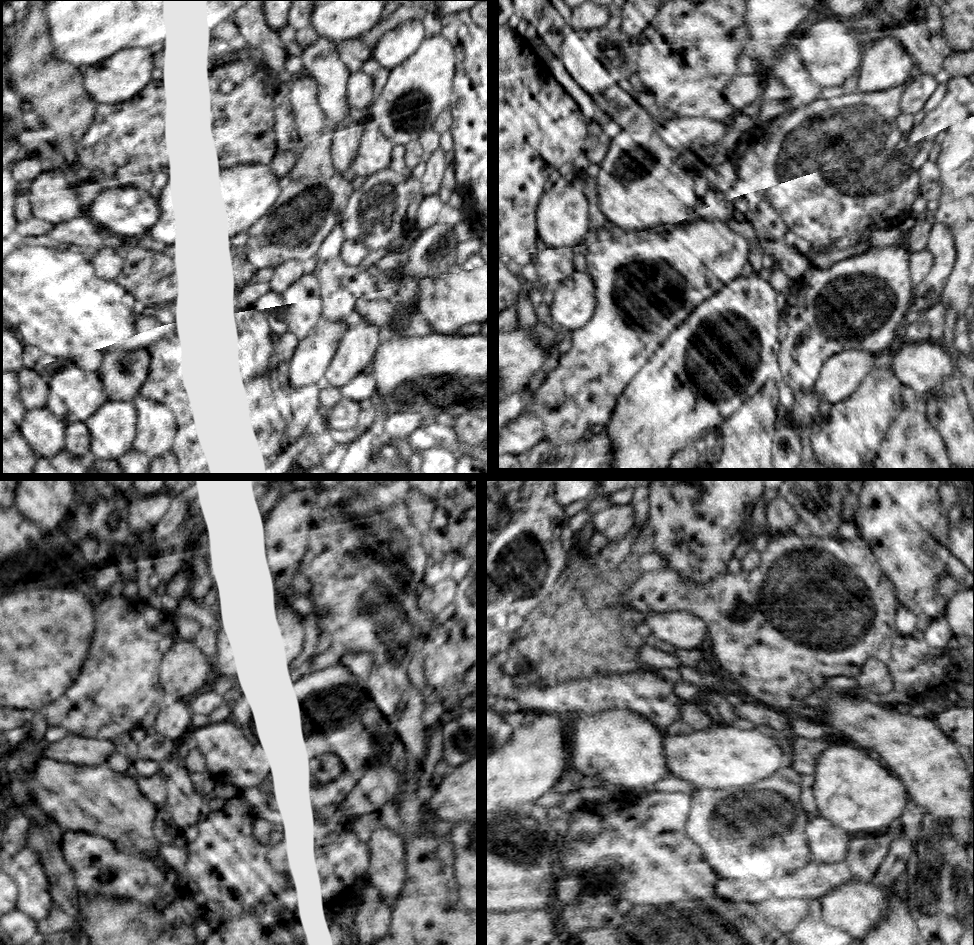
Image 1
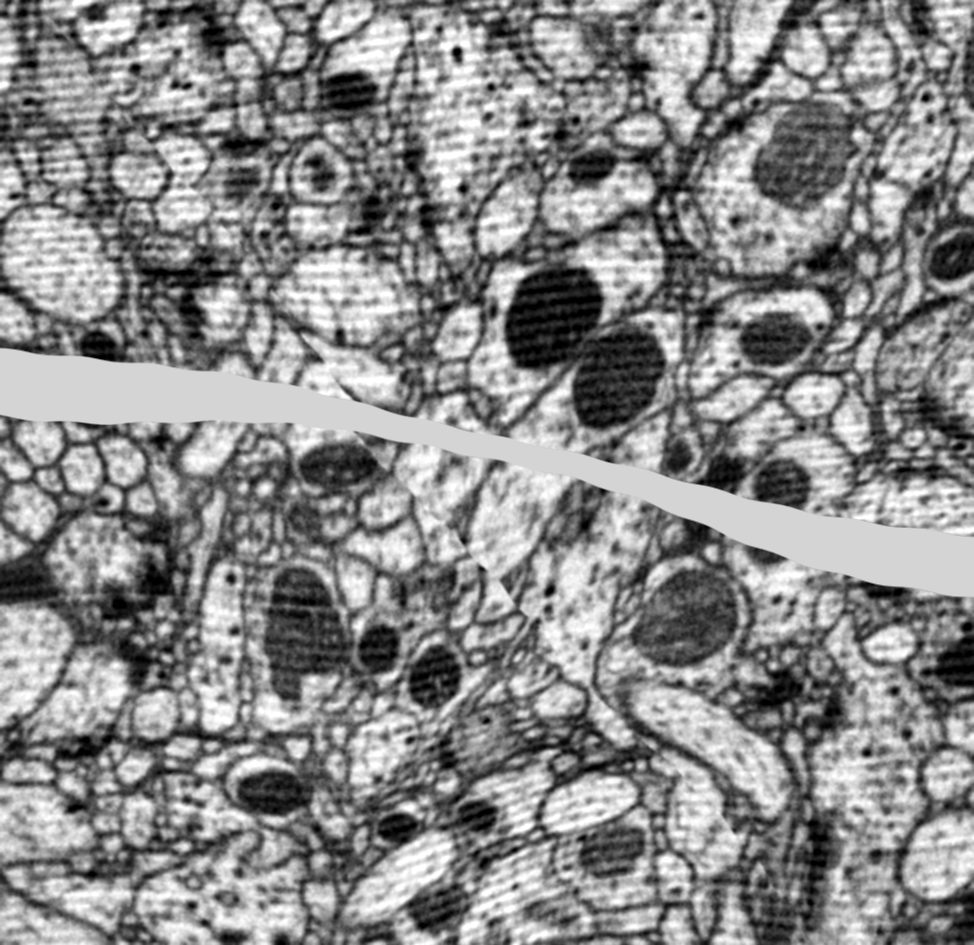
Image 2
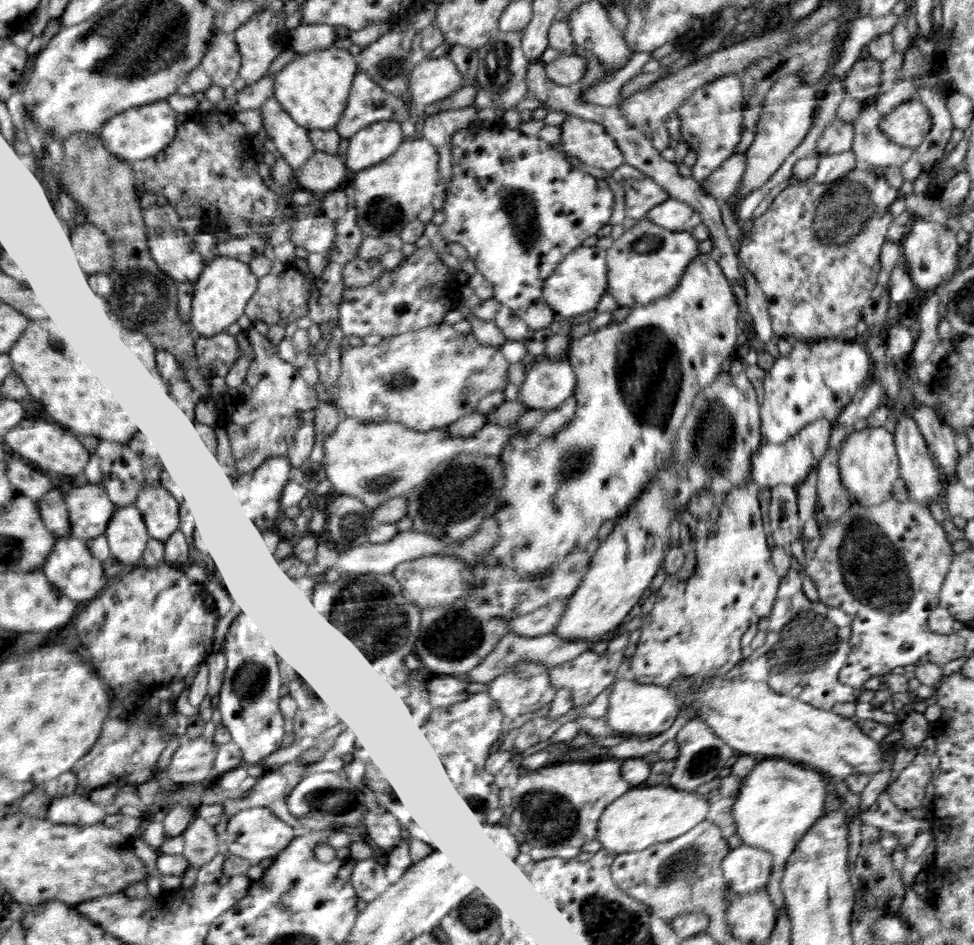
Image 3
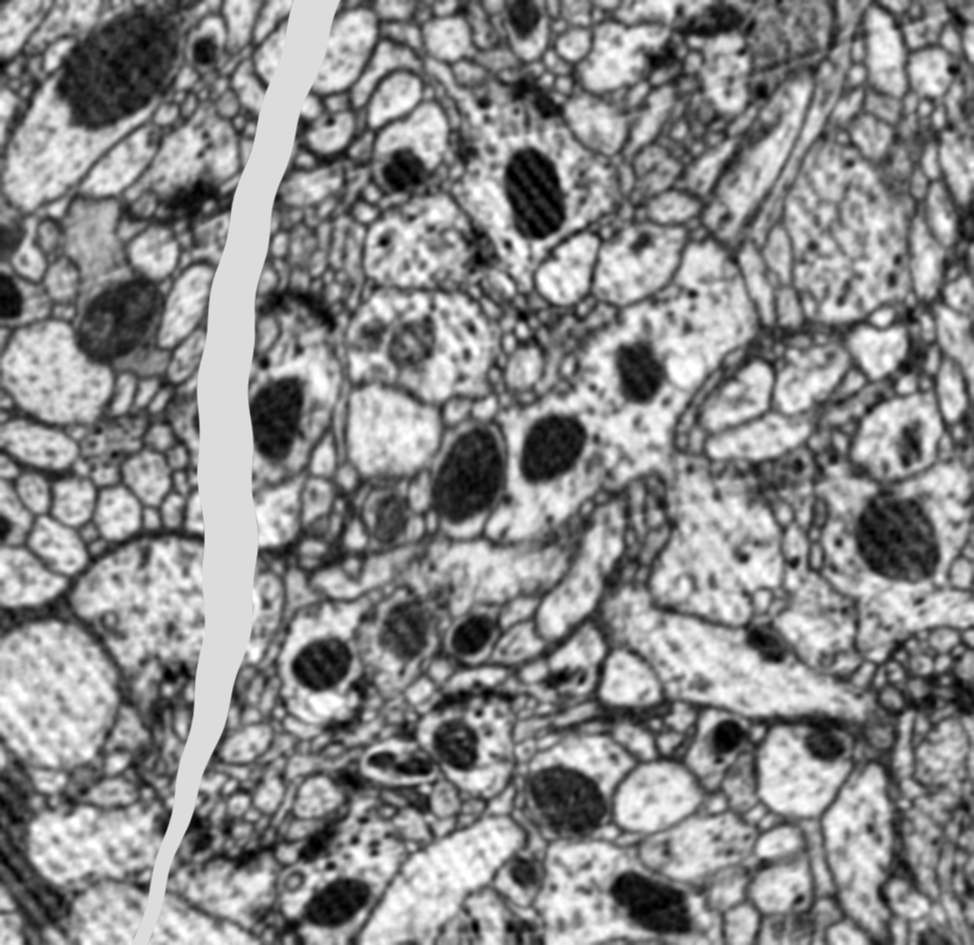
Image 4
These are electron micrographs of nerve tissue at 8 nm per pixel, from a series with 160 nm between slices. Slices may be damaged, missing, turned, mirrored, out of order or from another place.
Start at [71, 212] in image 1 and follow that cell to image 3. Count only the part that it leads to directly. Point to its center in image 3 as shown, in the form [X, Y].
[91, 249]

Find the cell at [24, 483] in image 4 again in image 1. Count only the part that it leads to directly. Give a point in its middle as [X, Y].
[47, 434]

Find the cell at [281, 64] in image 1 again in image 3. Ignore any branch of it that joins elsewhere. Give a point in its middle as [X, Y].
[222, 67]

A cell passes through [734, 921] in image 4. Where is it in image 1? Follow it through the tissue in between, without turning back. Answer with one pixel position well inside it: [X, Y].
[813, 938]

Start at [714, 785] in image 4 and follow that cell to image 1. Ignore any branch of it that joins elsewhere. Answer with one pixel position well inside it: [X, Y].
[693, 527]

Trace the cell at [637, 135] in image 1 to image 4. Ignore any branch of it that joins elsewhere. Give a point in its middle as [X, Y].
[635, 264]

